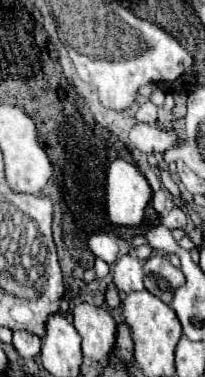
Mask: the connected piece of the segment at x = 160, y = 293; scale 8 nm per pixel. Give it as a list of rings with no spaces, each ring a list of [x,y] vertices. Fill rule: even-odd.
[[[153,254],[149,260],[145,260],[145,288],[165,304],[171,304],[175,290],[183,284],[183,272],[175,268],[167,256]]]

